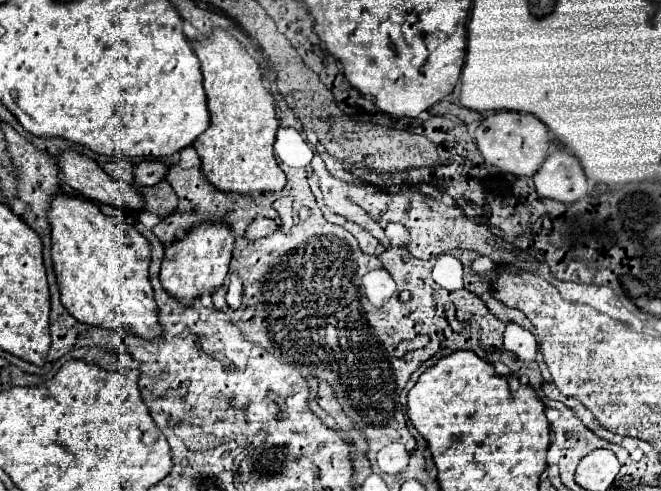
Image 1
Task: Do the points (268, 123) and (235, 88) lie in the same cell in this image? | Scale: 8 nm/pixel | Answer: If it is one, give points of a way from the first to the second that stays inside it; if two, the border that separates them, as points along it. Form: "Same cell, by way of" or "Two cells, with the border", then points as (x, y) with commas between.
Same cell, by way of (251, 109)

